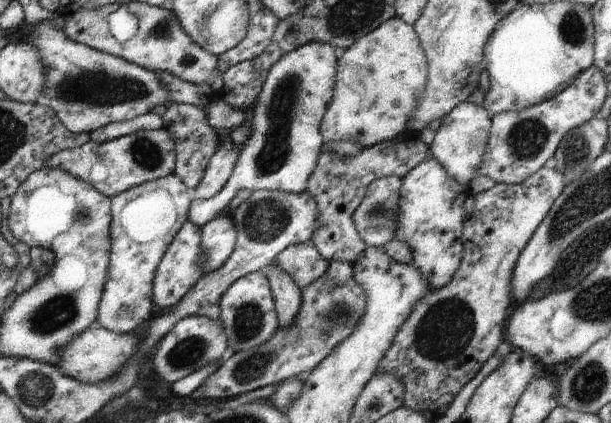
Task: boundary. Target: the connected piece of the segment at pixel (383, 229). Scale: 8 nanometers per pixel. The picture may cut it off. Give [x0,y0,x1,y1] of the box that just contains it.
[354,176,402,249]

